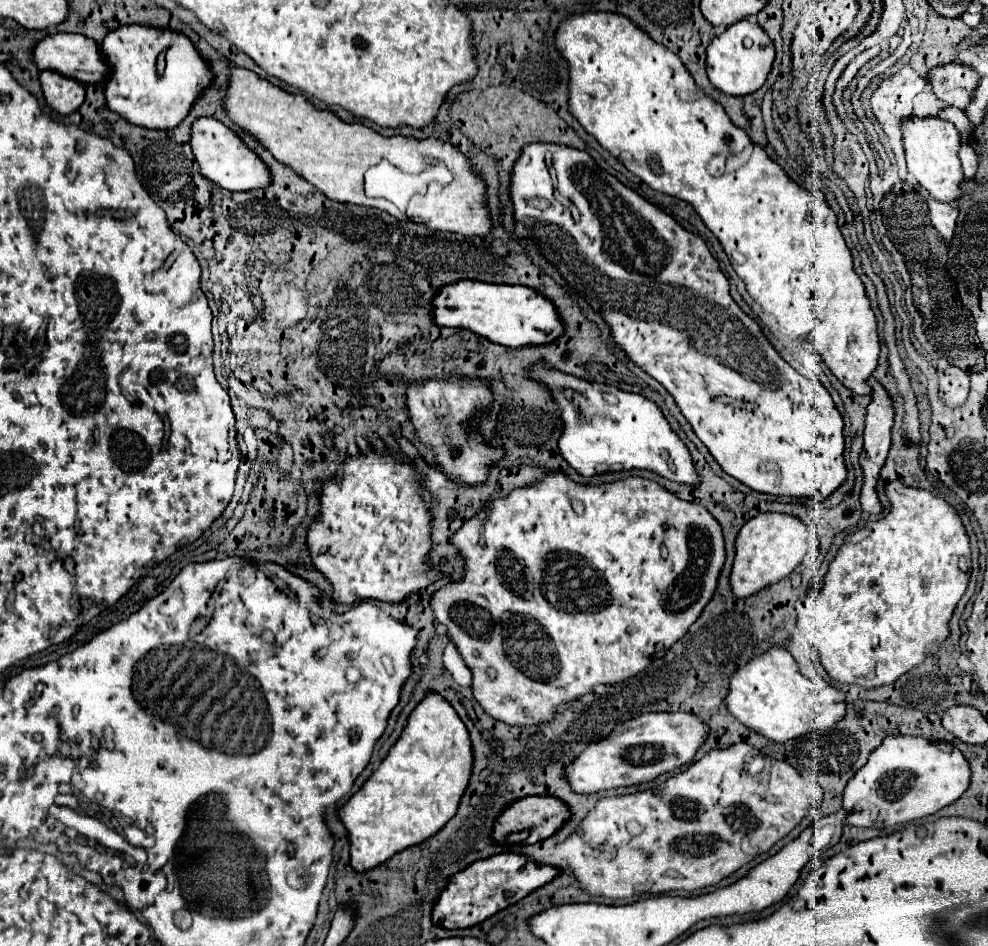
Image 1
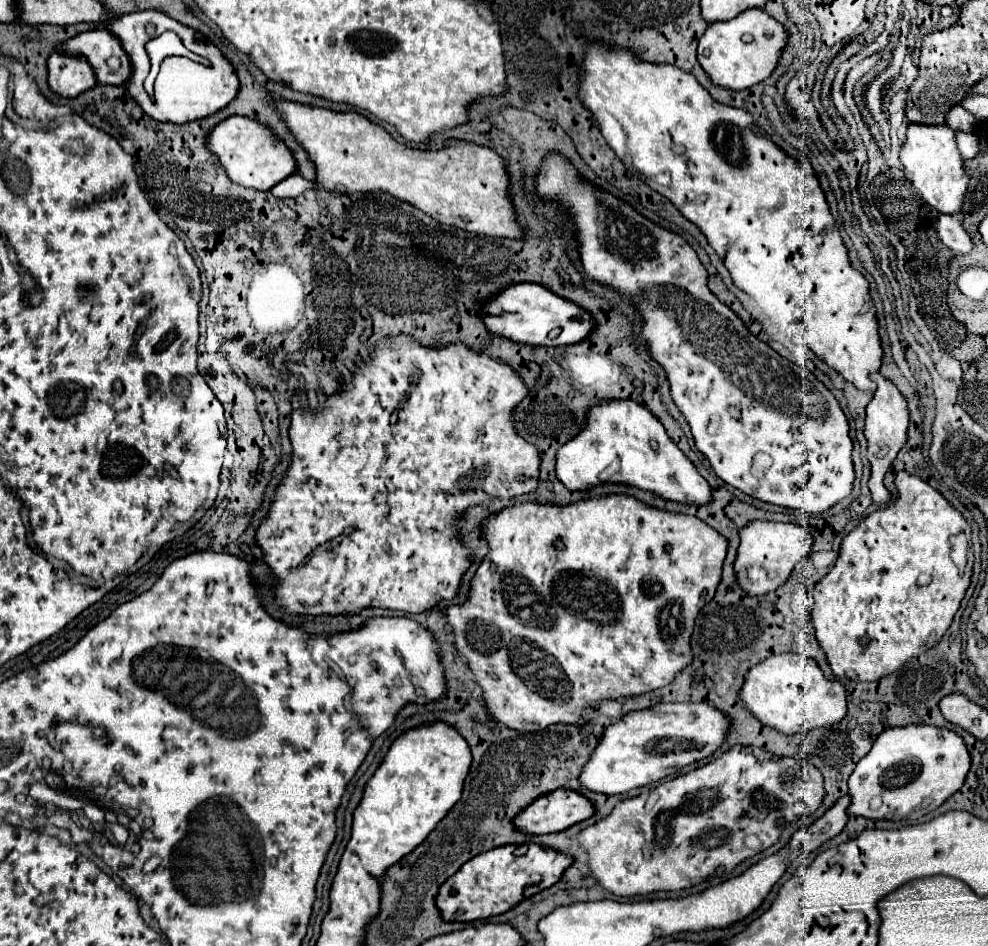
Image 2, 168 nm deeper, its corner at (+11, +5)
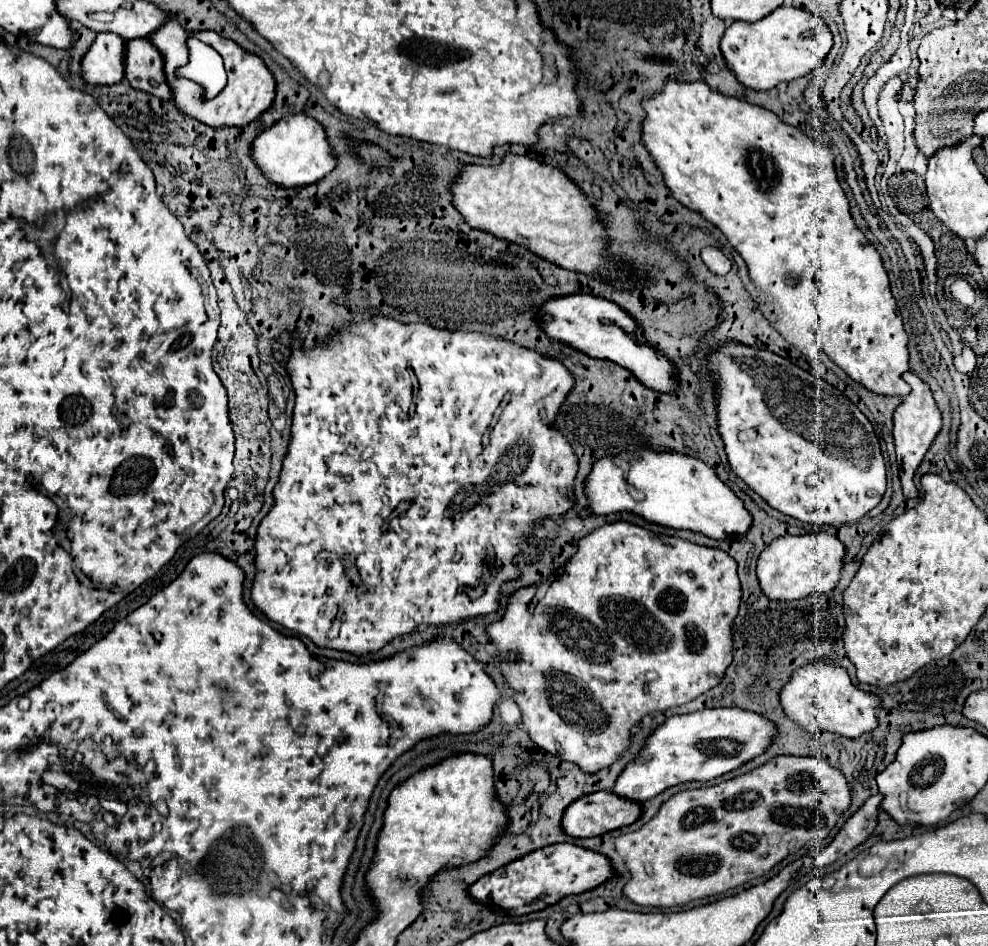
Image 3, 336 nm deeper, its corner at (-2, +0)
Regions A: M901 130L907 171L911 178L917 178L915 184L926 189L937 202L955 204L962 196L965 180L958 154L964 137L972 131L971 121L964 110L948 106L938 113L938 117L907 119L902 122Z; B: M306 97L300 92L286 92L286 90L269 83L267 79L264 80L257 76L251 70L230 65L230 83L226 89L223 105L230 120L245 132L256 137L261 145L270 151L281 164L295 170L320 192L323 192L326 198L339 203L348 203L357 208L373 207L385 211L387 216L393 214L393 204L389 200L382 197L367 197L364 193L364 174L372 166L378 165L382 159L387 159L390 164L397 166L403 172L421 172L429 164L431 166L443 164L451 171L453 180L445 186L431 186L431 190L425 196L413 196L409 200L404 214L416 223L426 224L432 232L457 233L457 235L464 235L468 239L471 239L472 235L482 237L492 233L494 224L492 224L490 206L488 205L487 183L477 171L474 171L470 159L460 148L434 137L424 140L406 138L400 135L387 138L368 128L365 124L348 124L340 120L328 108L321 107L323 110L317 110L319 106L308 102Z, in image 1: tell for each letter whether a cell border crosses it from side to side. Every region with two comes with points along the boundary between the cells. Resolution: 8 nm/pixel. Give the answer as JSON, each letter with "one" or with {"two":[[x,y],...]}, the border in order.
{"A":{"two":[[937,117],[948,120],[963,137]]},"B":"one"}

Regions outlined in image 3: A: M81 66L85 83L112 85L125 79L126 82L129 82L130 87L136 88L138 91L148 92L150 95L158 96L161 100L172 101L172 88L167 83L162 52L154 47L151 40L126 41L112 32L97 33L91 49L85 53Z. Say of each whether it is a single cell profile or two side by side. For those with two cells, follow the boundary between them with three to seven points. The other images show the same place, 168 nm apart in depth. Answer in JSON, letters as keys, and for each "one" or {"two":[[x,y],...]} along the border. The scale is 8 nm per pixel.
{"A":{"two":[[127,41],[123,60],[124,78]]}}

